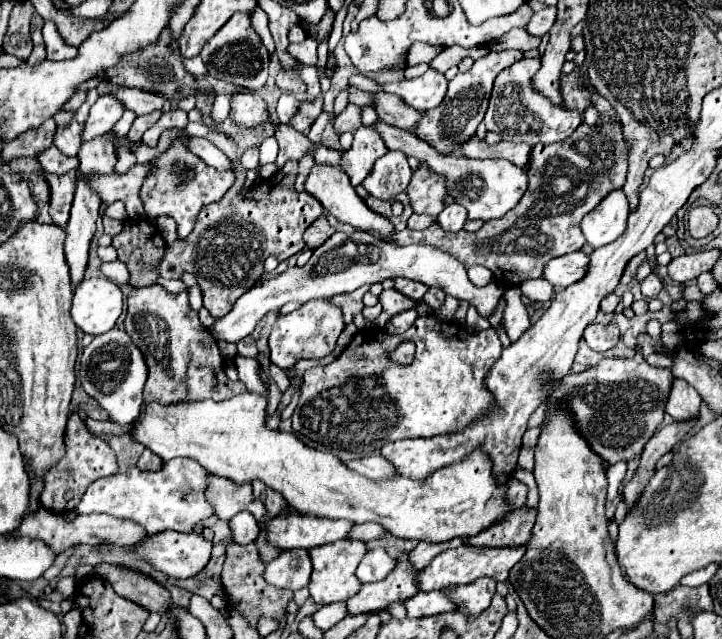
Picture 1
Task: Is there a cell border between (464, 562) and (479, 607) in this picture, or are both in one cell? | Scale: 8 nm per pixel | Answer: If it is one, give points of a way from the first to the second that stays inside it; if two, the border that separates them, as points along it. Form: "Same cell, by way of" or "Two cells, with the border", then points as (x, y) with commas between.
Two cells, with the border (440, 590), (452, 588), (457, 585), (471, 584), (472, 582), (479, 580), (481, 577), (492, 577), (492, 580), (498, 582)

